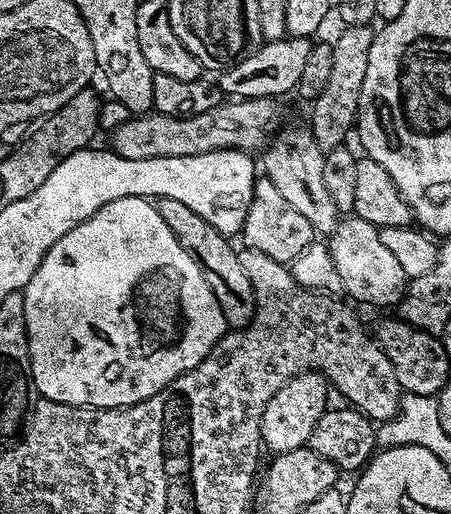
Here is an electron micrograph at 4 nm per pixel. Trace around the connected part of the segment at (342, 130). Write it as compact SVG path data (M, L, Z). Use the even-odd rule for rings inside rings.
M370 25L359 27L347 26L336 39L332 41L333 68L330 73L330 81L326 83L326 89L319 98L312 101L311 121L309 127L316 145L321 152L327 153L335 148L342 147L348 134L352 133L356 125L358 114L359 94L362 93L363 80L367 74L367 61L370 54L371 42L375 35Z

